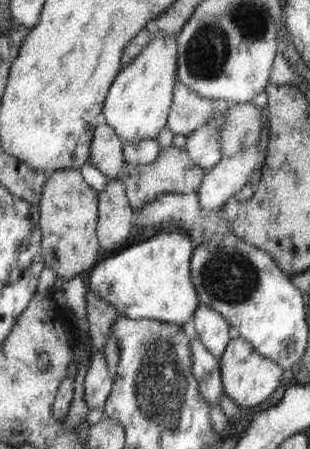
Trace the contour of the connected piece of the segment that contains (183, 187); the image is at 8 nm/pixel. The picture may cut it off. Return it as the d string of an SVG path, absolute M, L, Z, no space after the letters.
M170 145L167 149L163 149L160 157L153 164L133 166L127 162L121 181L126 185L126 193L131 206L135 209L135 218L137 218L138 212L143 206L148 202L157 200L161 195L198 192L202 187L206 173L204 168L199 168L195 164L185 148L181 149Z

